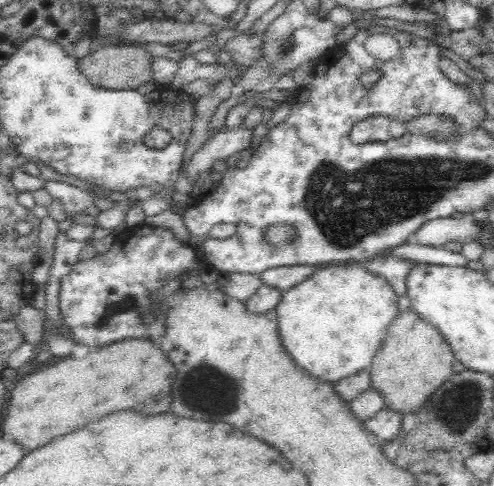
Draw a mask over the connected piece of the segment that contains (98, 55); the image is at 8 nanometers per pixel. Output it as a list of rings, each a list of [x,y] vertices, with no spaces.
[[[138,44],[130,46],[109,45],[101,46],[98,50],[89,52],[84,57],[79,58],[77,66],[95,87],[120,91],[138,89],[145,82],[153,80],[152,58],[153,56]]]

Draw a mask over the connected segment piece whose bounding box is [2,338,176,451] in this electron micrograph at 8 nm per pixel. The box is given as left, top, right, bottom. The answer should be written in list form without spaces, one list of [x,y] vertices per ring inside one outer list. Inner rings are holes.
[[[144,338],[108,344],[98,352],[90,352],[82,360],[66,358],[44,370],[31,371],[17,378],[14,389],[10,391],[8,412],[2,420],[4,437],[12,438],[26,451],[32,451],[58,436],[86,426],[88,422],[100,420],[108,412],[126,408],[144,414],[164,412],[172,402],[175,376],[176,367],[159,343]]]

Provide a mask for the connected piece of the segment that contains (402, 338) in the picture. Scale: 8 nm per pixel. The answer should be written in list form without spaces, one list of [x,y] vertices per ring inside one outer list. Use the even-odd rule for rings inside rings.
[[[412,308],[399,310],[394,320],[391,320],[387,333],[375,352],[374,360],[370,367],[370,387],[384,395],[385,408],[404,414],[406,411],[416,412],[428,400],[428,397],[453,375],[454,353],[448,346],[448,341],[440,331],[424,321]]]

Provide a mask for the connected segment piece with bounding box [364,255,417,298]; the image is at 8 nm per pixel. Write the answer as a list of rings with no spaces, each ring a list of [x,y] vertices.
[[[396,255],[376,257],[364,263],[368,271],[386,277],[390,281],[398,298],[406,293],[406,276],[416,264],[417,262],[412,259],[400,259]]]

